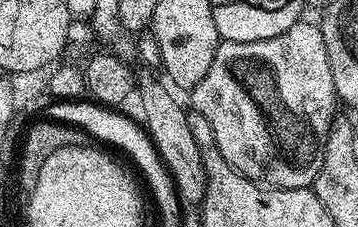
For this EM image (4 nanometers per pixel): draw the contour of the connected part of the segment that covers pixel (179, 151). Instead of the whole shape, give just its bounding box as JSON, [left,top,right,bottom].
[134,68,208,203]

